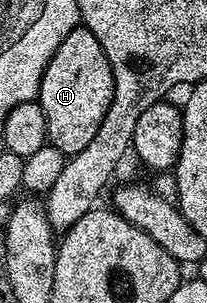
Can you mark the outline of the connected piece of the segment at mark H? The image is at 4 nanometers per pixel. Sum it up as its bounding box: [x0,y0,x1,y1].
[39,27,114,155]

